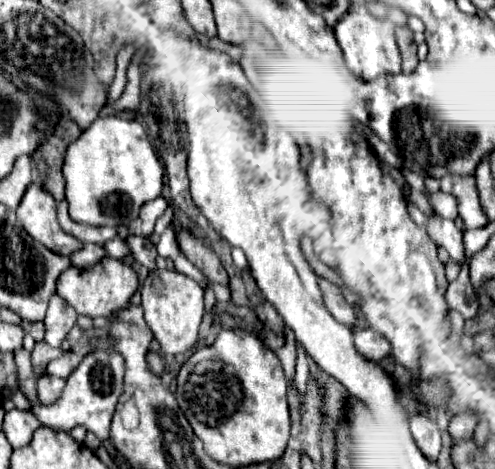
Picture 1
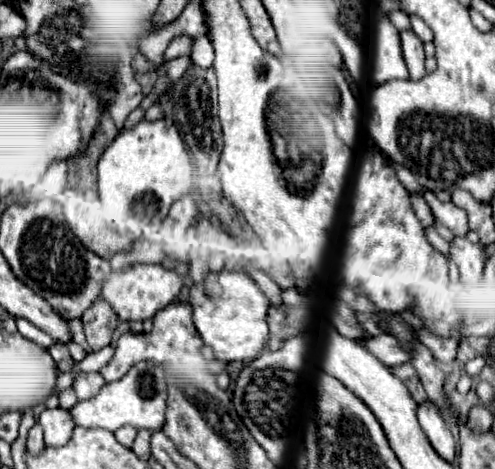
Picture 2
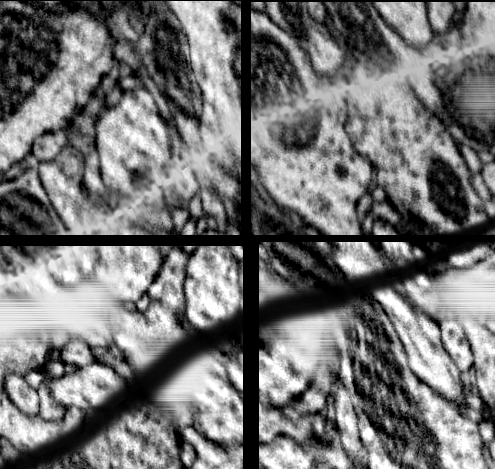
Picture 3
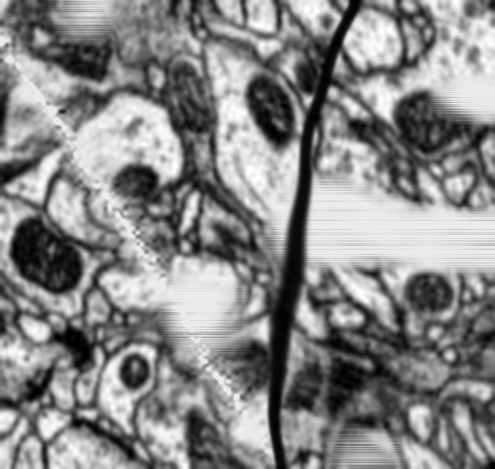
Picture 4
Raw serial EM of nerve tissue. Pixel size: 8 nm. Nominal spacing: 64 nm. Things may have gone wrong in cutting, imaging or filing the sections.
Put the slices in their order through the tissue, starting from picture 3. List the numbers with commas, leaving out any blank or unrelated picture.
3, 2, 1, 4

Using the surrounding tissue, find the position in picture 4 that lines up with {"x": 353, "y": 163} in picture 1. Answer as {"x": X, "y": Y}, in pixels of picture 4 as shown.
{"x": 354, "y": 149}

